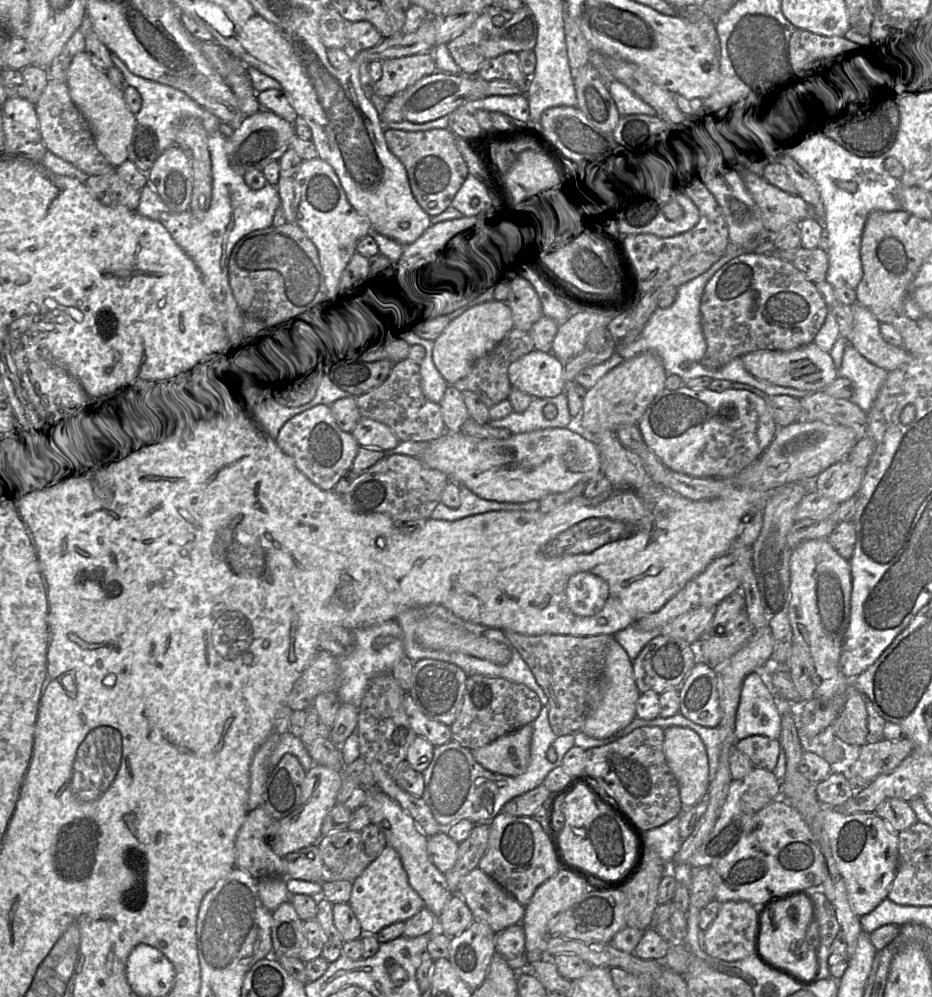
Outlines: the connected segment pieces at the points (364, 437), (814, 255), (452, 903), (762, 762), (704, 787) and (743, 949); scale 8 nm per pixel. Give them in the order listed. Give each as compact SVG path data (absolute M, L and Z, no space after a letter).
M361 417L351 431L360 446L390 451L399 444L395 433L385 424L371 418Z
M800 246L789 250L777 249L773 256L794 265L814 284L826 280L828 255L826 251L818 247L805 249Z
M453 894L437 919L437 930L454 937L465 931L474 916L459 894Z
M753 735L737 741L736 749L745 754L755 767L773 771L782 747L779 740Z
M667 727L664 729L663 749L667 765L679 786L682 807L691 808L702 802L708 793L710 778L706 748L699 735L686 727Z
M726 901L703 932L705 952L719 960L734 962L753 954L755 908L746 901Z

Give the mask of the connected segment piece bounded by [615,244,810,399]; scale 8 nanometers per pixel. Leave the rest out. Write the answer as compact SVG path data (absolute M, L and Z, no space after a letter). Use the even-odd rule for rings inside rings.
M729 244L725 254L721 256L721 258L715 262L705 273L701 274L700 276L684 283L683 285L678 287L678 295L674 303L668 307L668 308L657 308L648 322L646 323L642 333L640 336L631 344L623 347L617 348L615 353L618 353L621 355L621 357L624 358L624 360L629 360L634 358L637 355L640 355L645 352L651 352L659 356L661 359L663 366L665 368L666 374L668 375L676 375L679 376L682 379L683 384L685 384L687 381L698 378L698 377L708 377L712 380L728 380L732 383L738 382L738 383L744 383L748 384L750 386L753 386L757 389L760 389L761 391L765 392L769 396L774 395L788 395L792 396L794 398L802 398L806 395L809 395L810 392L797 390L795 388L791 387L782 387L777 388L778 385L774 385L767 381L761 381L754 376L752 376L744 367L744 364L741 360L741 357L735 358L728 362L726 365L721 367L717 370L711 370L708 369L700 364L700 361L704 357L706 350L707 350L707 344L703 335L702 327L701 327L701 313L700 313L700 304L701 304L701 298L704 291L704 288L708 281L715 275L715 273L720 270L725 264L727 264L729 261L731 261L733 258L739 256L739 254L742 253L754 253L754 252L744 252L743 250L740 250L738 246L735 246L734 244ZM685 361L693 362L691 368L689 369L682 369L681 363Z

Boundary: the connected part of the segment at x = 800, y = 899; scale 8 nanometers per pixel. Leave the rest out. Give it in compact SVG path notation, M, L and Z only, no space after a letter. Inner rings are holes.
M802 895L787 897L770 907L762 916L760 952L770 961L781 965L802 979L809 979L817 962L817 949L806 940L806 931L810 919L810 904Z

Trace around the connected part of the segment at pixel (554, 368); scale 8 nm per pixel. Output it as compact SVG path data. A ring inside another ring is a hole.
M532 350L508 367L512 387L532 397L551 398L565 392L564 362L551 352Z

